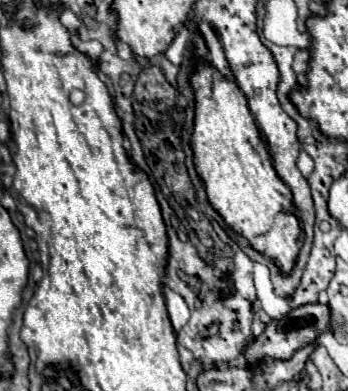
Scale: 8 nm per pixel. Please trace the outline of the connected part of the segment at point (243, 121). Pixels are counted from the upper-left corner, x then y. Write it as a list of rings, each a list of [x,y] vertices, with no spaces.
[[[195,61],[191,73],[195,95],[195,127],[191,135],[191,149],[195,155],[195,169],[205,183],[211,207],[223,221],[253,245],[261,255],[269,257],[281,273],[291,273],[301,249],[299,219],[283,207],[281,189],[287,187],[273,169],[271,155],[249,113],[245,93],[235,79],[225,79],[223,73],[209,61]]]

